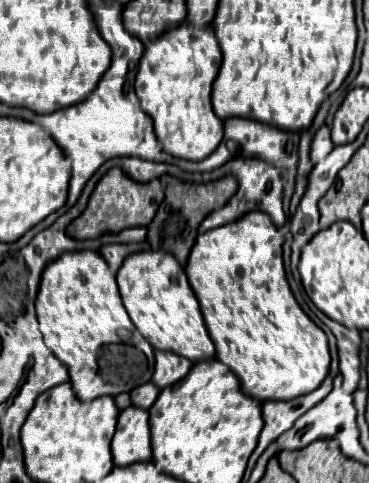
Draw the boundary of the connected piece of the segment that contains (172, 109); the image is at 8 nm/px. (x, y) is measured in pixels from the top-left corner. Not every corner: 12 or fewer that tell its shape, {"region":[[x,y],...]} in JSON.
{"region":[[187,22],[145,44],[135,76],[161,150],[217,150],[221,50]]}

